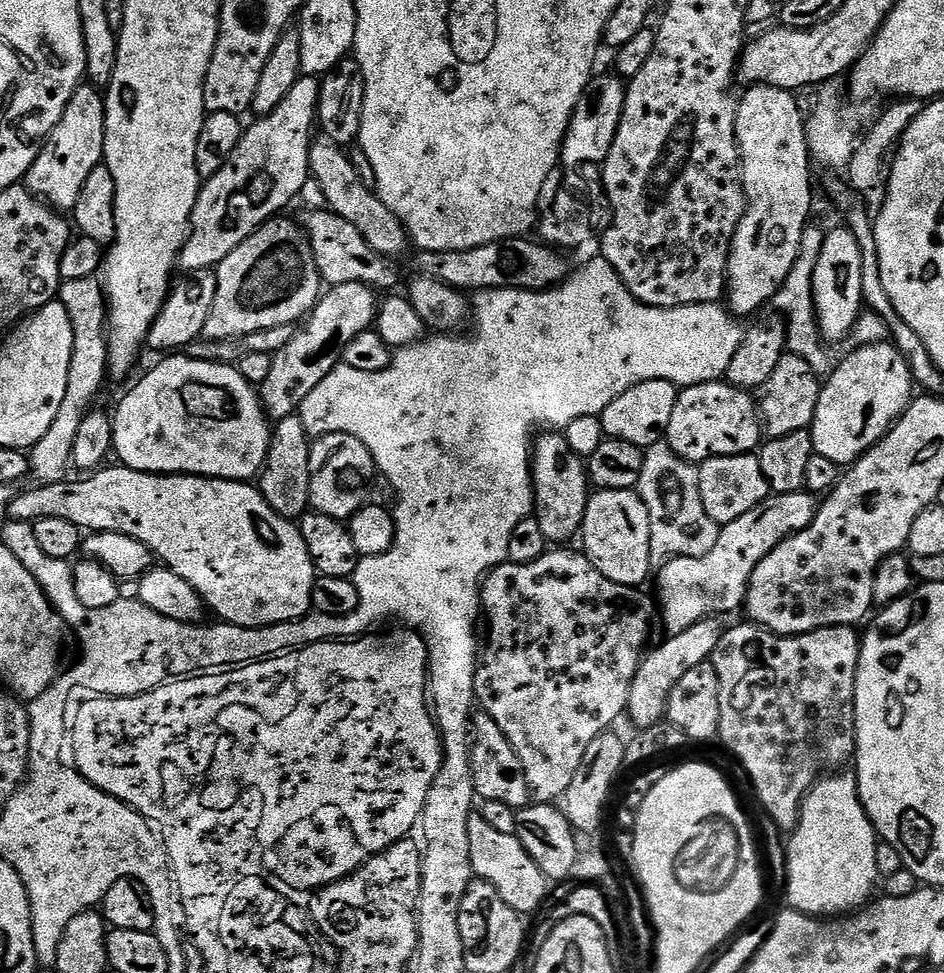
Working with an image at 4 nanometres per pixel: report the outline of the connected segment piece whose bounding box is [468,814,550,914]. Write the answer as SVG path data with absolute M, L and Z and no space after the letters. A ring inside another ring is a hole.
M473 814L470 818L468 833L473 877L494 886L494 890L502 894L502 902L506 902L506 906L510 906L518 913L527 914L534 911L547 898L550 881L542 874L542 870L538 870L538 862L534 862L534 858L526 854L526 846L522 846L516 835L501 834L479 814Z

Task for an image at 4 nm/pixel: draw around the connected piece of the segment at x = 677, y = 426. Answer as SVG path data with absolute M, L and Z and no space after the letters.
M723 379L707 380L704 384L683 389L676 397L674 414L670 414L666 442L672 447L674 454L689 462L703 462L711 456L743 456L755 453L762 444L762 425L757 401L748 396L751 395L745 389L736 388Z

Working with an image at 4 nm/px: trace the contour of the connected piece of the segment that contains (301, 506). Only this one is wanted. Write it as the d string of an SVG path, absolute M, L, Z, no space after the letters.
M299 415L287 416L275 421L272 440L268 444L268 457L258 477L258 487L265 502L278 515L293 522L299 521L310 508L308 495L313 469L310 464L308 468L308 443L310 443L310 437Z

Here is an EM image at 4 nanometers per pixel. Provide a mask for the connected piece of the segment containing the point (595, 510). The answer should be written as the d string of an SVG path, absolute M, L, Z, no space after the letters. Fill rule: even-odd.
M596 490L588 497L582 537L582 551L610 582L636 588L654 567L650 550L650 514L636 490Z

